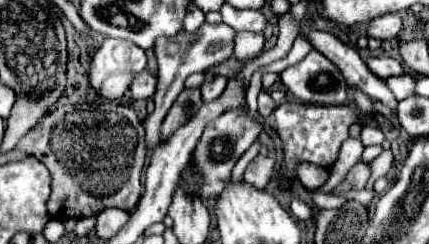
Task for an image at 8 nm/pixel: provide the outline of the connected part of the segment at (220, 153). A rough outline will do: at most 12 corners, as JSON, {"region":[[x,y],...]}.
{"region":[[245,103],[213,121],[195,147],[201,199],[223,191],[233,165],[263,131]]}

